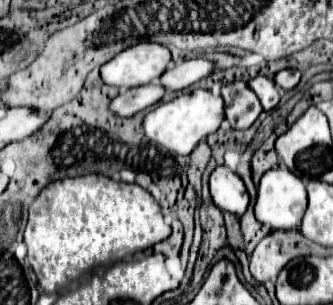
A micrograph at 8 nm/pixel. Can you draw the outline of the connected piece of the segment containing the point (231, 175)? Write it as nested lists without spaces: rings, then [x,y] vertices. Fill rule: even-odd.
[[[227,165],[215,167],[215,171],[209,177],[209,187],[211,187],[213,201],[221,211],[231,211],[237,217],[241,217],[245,213],[245,209],[249,205],[249,195],[247,195],[245,183]]]

